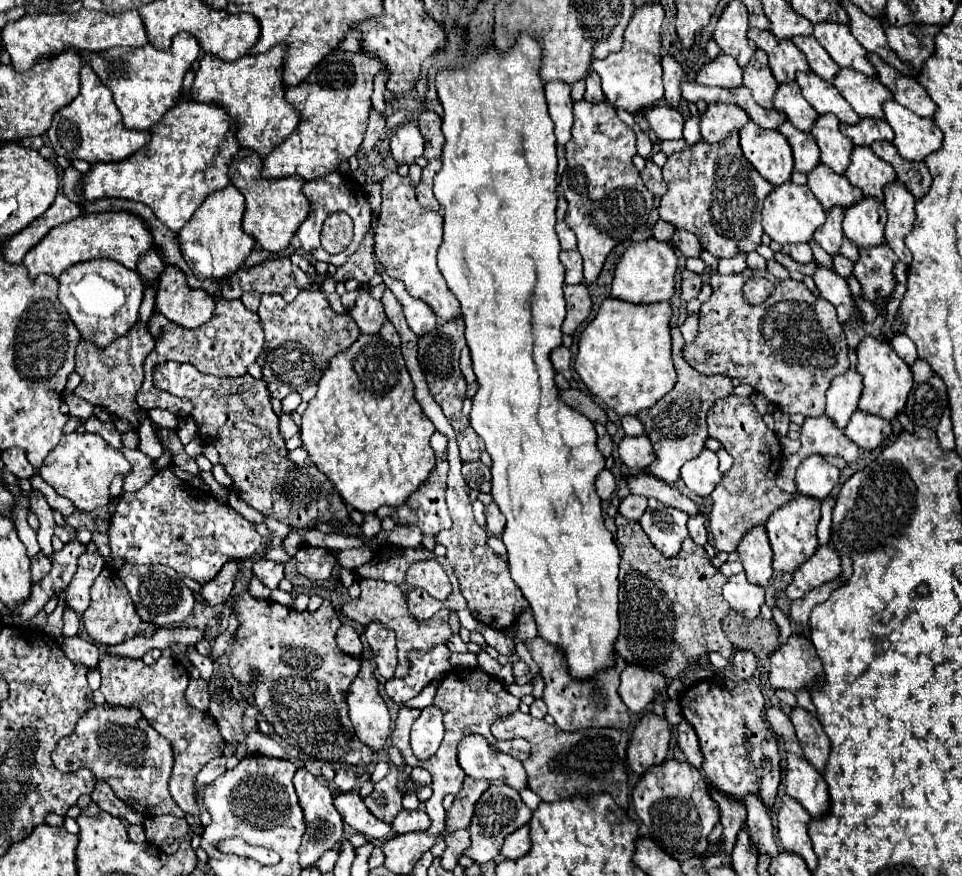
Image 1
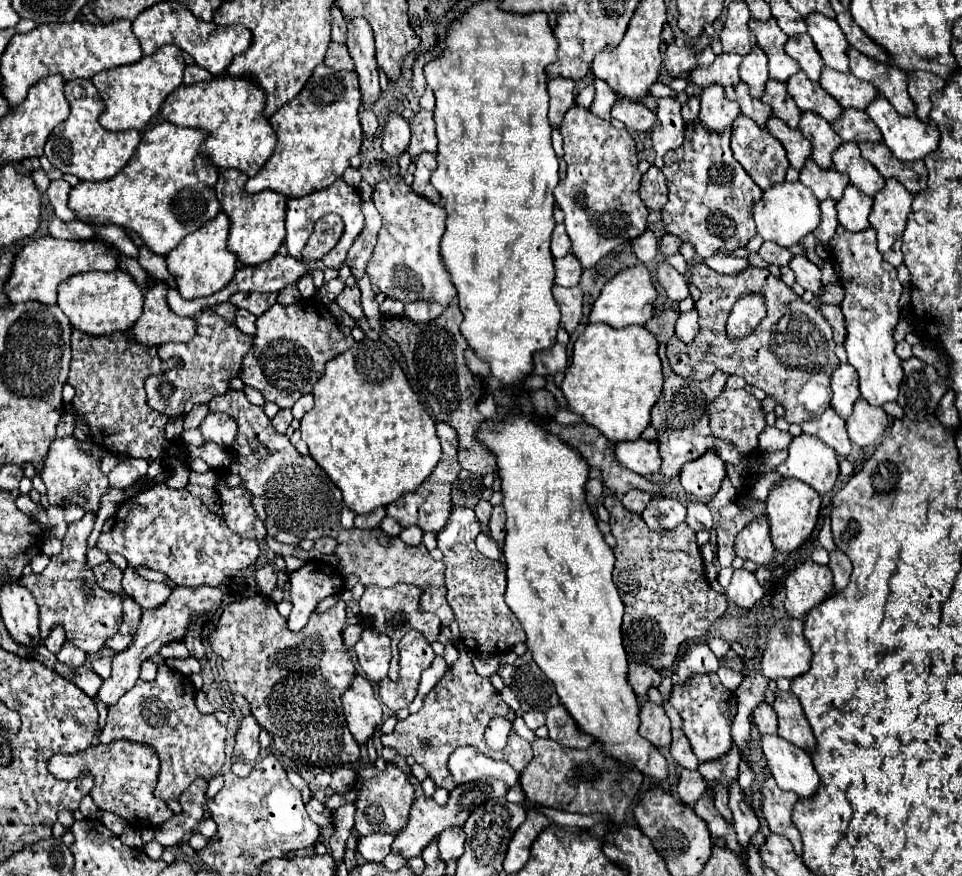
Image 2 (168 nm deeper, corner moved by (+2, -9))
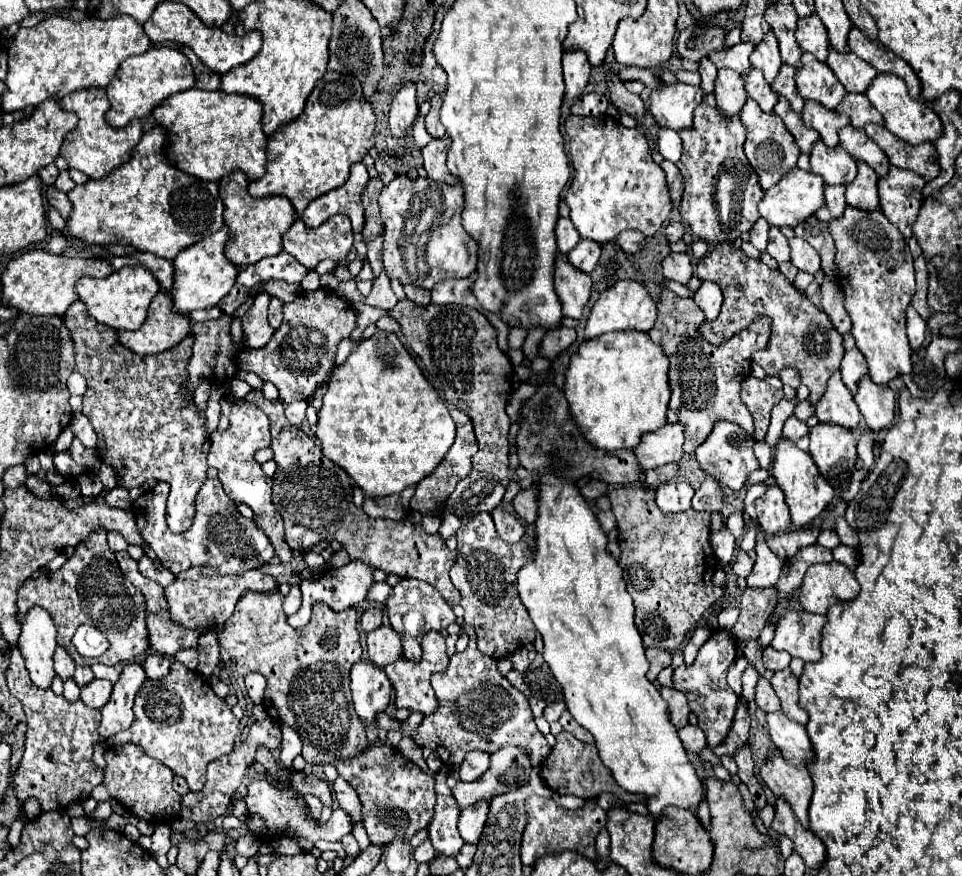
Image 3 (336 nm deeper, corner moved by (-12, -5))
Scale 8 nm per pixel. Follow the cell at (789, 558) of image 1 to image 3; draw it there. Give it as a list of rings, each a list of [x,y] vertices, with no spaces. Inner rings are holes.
[[[779,438],[777,446],[775,446],[775,458],[773,458],[771,472],[773,472],[779,488],[785,492],[785,500],[791,510],[791,520],[793,520],[795,528],[803,528],[803,526],[811,524],[825,510],[825,506],[831,502],[831,498],[835,494],[831,484],[815,468],[811,454],[799,450],[797,444],[787,438]]]

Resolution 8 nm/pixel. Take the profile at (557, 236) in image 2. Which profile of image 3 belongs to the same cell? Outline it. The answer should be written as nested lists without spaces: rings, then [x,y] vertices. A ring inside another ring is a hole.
[[[559,218],[557,220],[555,236],[557,236],[557,248],[563,254],[567,254],[571,248],[575,248],[575,244],[581,240],[577,228],[573,226],[573,222],[569,218]]]

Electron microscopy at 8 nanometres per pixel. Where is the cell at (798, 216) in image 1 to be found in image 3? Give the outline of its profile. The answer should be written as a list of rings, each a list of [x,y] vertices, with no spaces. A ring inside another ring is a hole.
[[[793,168],[791,172],[787,172],[787,176],[783,176],[775,186],[771,186],[763,200],[759,202],[759,212],[761,216],[771,224],[771,226],[797,226],[799,222],[803,222],[805,218],[813,216],[821,206],[823,206],[823,188],[825,182],[821,176],[815,176],[813,172],[805,172],[801,168]]]

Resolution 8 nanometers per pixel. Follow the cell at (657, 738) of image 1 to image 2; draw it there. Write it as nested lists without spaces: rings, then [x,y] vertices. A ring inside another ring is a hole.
[[[645,702],[639,712],[641,726],[639,734],[647,738],[651,744],[671,744],[671,728],[669,718],[663,710],[663,706],[657,706],[653,702]]]

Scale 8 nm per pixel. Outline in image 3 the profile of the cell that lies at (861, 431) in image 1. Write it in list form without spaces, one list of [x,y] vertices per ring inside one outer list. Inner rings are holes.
[[[869,376],[859,380],[855,402],[871,430],[881,430],[895,420],[895,392],[885,384],[873,384]]]

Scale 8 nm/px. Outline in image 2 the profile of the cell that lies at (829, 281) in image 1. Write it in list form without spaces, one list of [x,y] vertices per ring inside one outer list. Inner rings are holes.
[[[795,256],[791,260],[791,270],[795,272],[795,280],[797,284],[801,284],[805,290],[813,292],[815,296],[819,296],[823,292],[823,282],[821,282],[821,270],[817,268],[817,264],[813,264],[809,258],[805,256]]]

